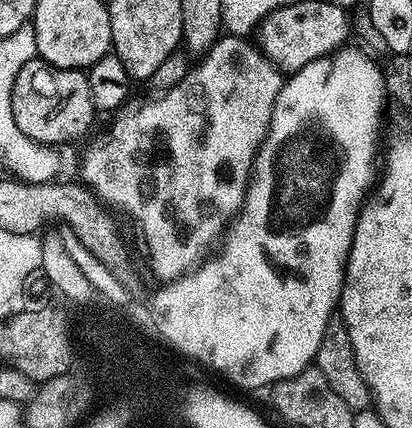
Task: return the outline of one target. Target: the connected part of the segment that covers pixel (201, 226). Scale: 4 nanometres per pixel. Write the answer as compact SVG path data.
M221 35L220 39L207 52L203 53L201 60L204 61L201 64L193 63L180 82L172 88L163 89L158 94L161 96L152 96L149 100L142 101L141 104L134 105L135 103L133 103L131 106L125 107L115 117L117 120L84 152L84 161L80 164L81 177L79 176L79 179L91 189L100 203L109 209L115 210L117 208L118 211L125 212L136 223L136 228L140 231L141 238L144 239L144 252L148 255L148 264L160 282L179 280L181 276L189 275L193 270L199 268L205 260L209 259L210 253L213 251L211 248L215 246L216 239L218 239L218 244L221 237L228 232L232 222L240 216L241 209L244 207L244 199L248 194L248 183L252 179L257 156L268 137L275 102L285 82L281 69L269 56L265 56L253 41L253 45L250 41L251 39L242 36Z

